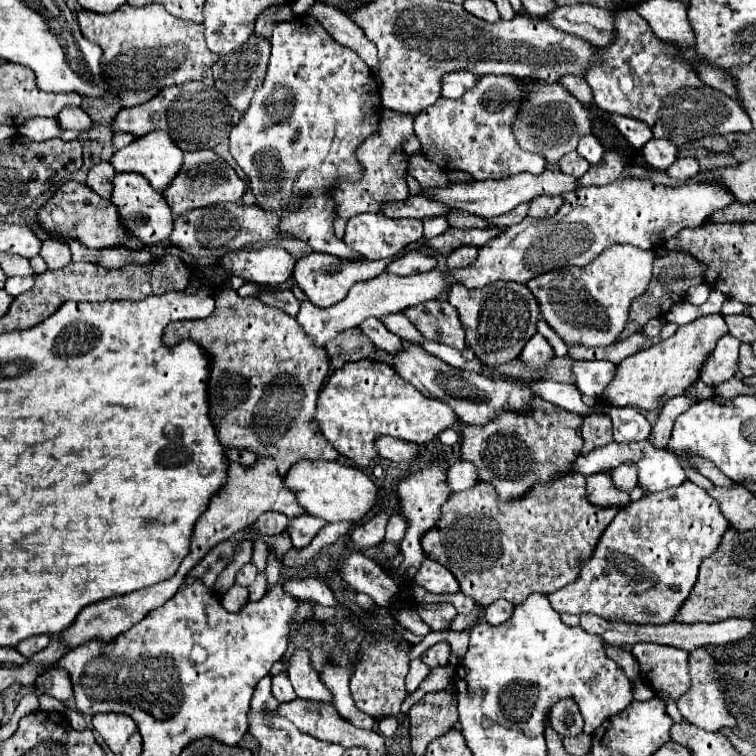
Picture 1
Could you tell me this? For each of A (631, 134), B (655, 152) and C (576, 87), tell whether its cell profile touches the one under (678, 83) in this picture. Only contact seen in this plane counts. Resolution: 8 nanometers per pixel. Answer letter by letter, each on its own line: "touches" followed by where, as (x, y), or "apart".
A: touches (636, 119)
B: touches (669, 140)
C: touches (591, 89)

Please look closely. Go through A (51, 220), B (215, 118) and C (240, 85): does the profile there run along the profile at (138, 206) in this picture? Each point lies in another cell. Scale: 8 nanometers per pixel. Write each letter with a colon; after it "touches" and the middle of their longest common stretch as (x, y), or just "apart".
A: touches (118, 218)
B: apart
C: apart

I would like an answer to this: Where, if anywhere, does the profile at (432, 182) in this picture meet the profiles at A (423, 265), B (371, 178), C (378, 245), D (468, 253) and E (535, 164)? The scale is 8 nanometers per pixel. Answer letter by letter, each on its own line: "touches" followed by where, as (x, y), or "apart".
A: apart
B: touches (409, 163)
C: apart
D: apart
E: touches (434, 162)

